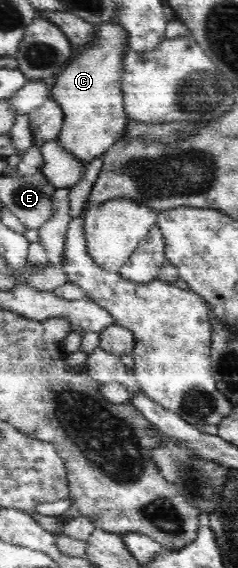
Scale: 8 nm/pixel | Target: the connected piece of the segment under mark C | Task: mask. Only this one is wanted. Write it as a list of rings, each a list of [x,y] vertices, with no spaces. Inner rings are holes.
[[[116,20],[106,21],[95,25],[96,36],[89,45],[80,47],[80,52],[74,56],[62,72],[57,76],[56,83],[51,89],[51,98],[62,107],[64,111],[64,125],[58,136],[59,144],[65,152],[74,156],[86,166],[94,159],[105,154],[118,140],[121,140],[128,126],[128,117],[124,109],[122,96],[122,58],[126,54],[128,33]]]

